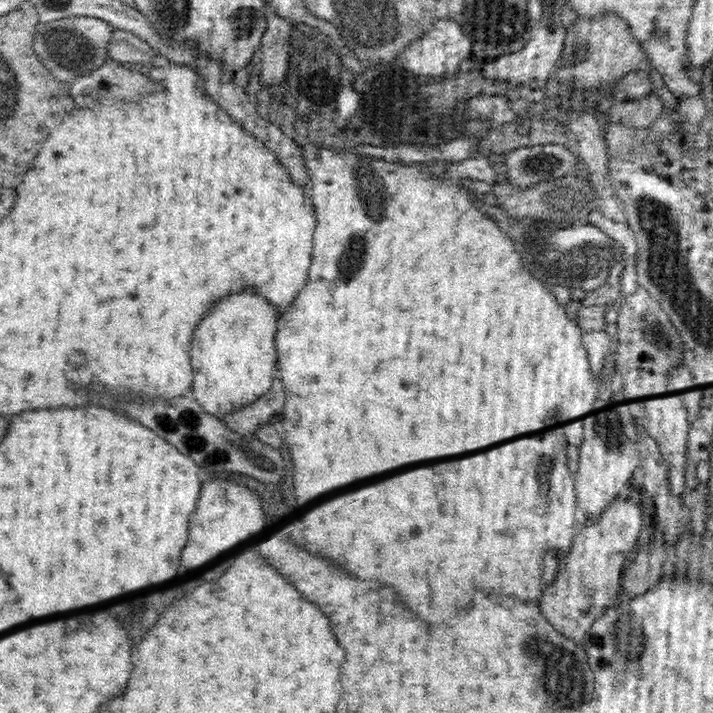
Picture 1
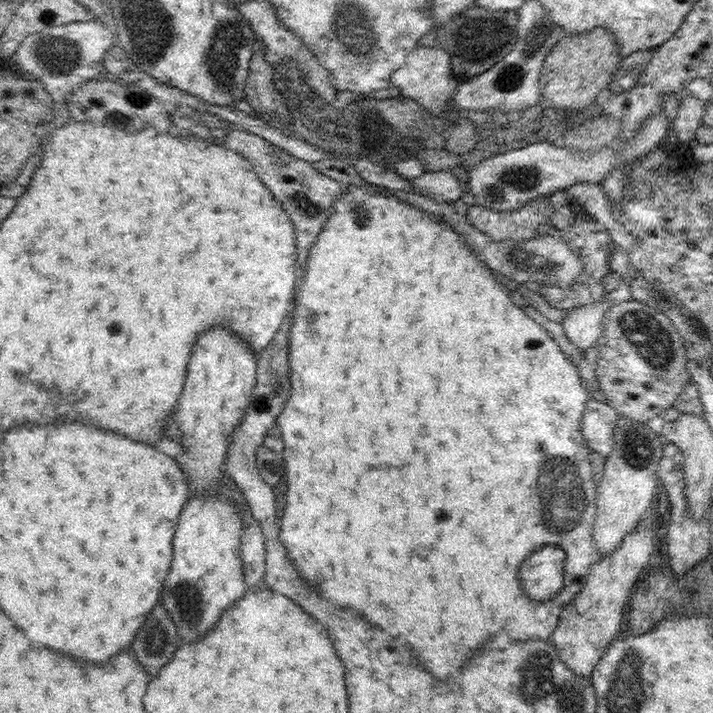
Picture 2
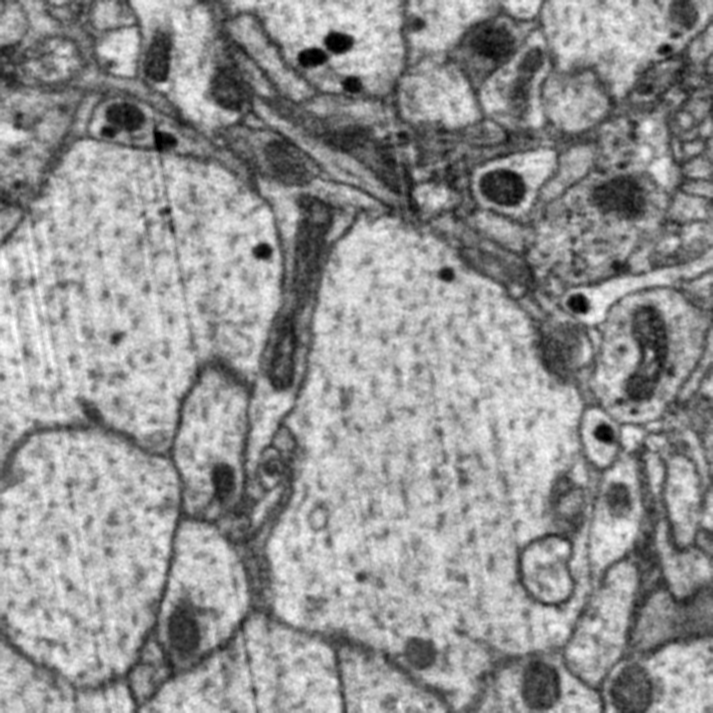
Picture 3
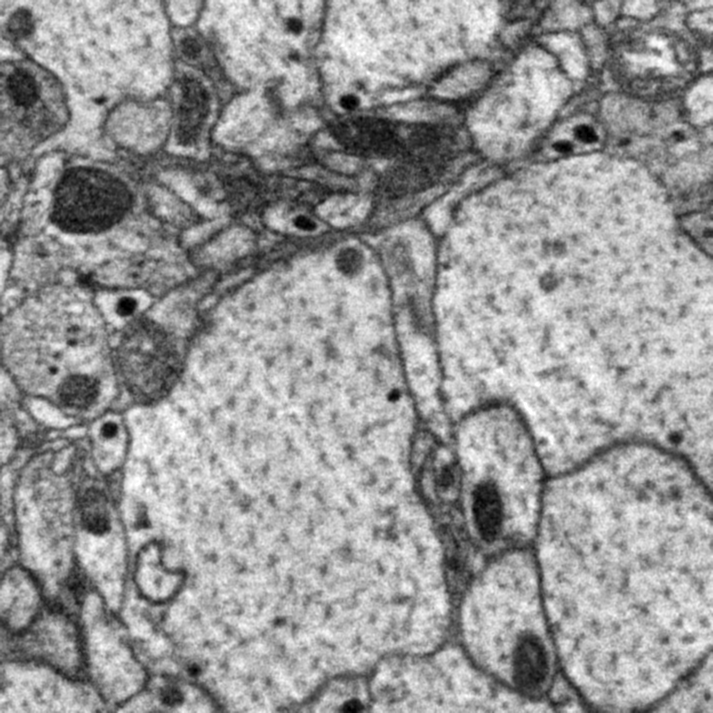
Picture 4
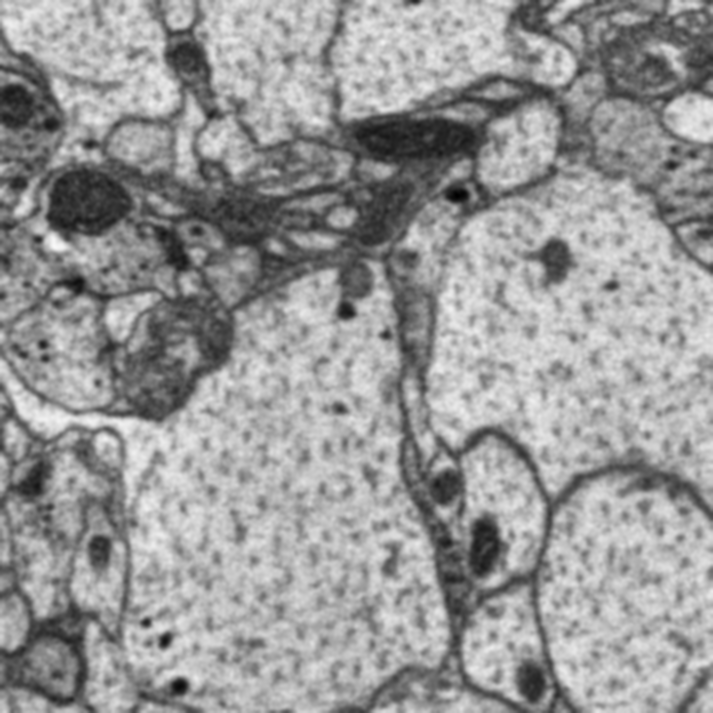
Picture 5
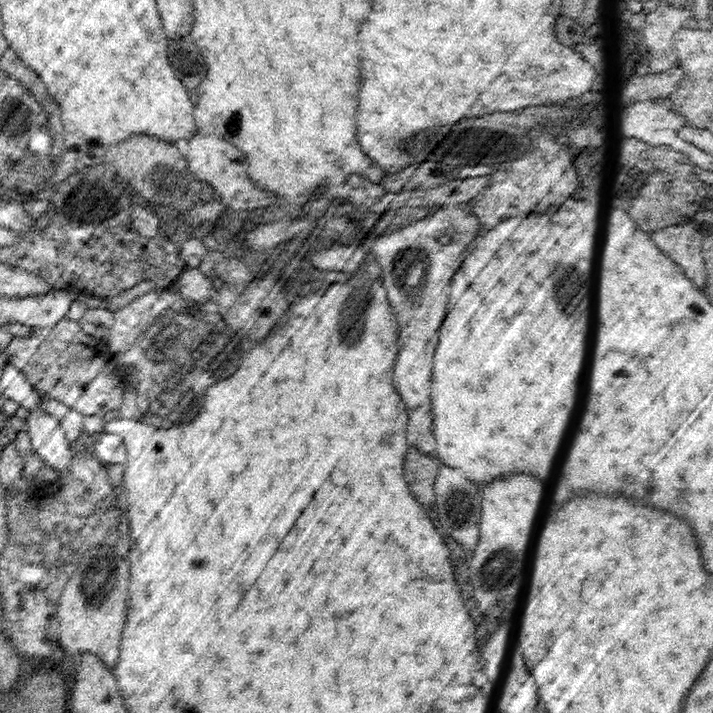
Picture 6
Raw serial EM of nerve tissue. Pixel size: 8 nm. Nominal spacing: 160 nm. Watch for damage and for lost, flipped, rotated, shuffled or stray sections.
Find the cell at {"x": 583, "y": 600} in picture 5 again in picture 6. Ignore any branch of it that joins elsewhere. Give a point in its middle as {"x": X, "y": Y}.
{"x": 614, "y": 616}

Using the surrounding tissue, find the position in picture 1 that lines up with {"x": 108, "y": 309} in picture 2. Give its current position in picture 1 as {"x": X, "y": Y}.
{"x": 116, "y": 314}

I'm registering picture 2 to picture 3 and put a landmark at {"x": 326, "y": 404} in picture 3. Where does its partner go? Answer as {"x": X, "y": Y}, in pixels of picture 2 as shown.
{"x": 322, "y": 410}

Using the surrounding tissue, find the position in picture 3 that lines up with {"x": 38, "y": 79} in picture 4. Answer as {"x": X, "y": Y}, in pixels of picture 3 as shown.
{"x": 674, "y": 79}

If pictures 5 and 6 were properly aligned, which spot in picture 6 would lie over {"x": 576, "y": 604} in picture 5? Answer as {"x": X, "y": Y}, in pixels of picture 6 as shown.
{"x": 555, "y": 593}

